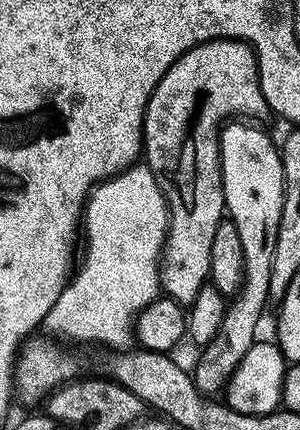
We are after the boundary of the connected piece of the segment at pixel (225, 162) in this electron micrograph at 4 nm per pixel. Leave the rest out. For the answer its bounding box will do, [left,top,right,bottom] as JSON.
[191,122,283,394]

